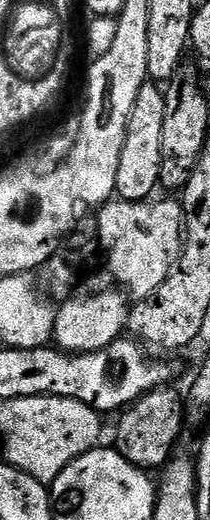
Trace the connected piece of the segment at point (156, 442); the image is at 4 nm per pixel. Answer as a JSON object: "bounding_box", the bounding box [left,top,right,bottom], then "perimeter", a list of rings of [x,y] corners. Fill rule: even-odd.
{"bounding_box":[115,388,187,472],"perimeter":[[[158,388],[144,394],[120,415],[117,422],[115,448],[133,466],[146,472],[157,472],[174,457],[181,429],[187,426],[187,402],[177,390]],[[154,470],[154,471],[153,471]]]}

